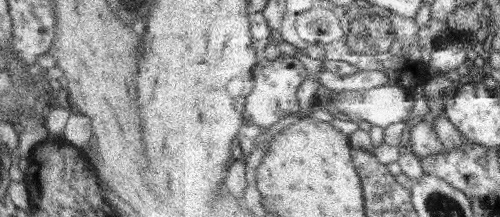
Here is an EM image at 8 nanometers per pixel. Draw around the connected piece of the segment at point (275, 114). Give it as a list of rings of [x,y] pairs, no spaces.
[[[282,54],[274,60],[260,59],[254,74],[255,87],[248,97],[247,110],[244,111],[247,120],[261,128],[270,128],[282,118],[301,110],[298,104],[298,88],[309,78],[309,72],[299,58]]]

